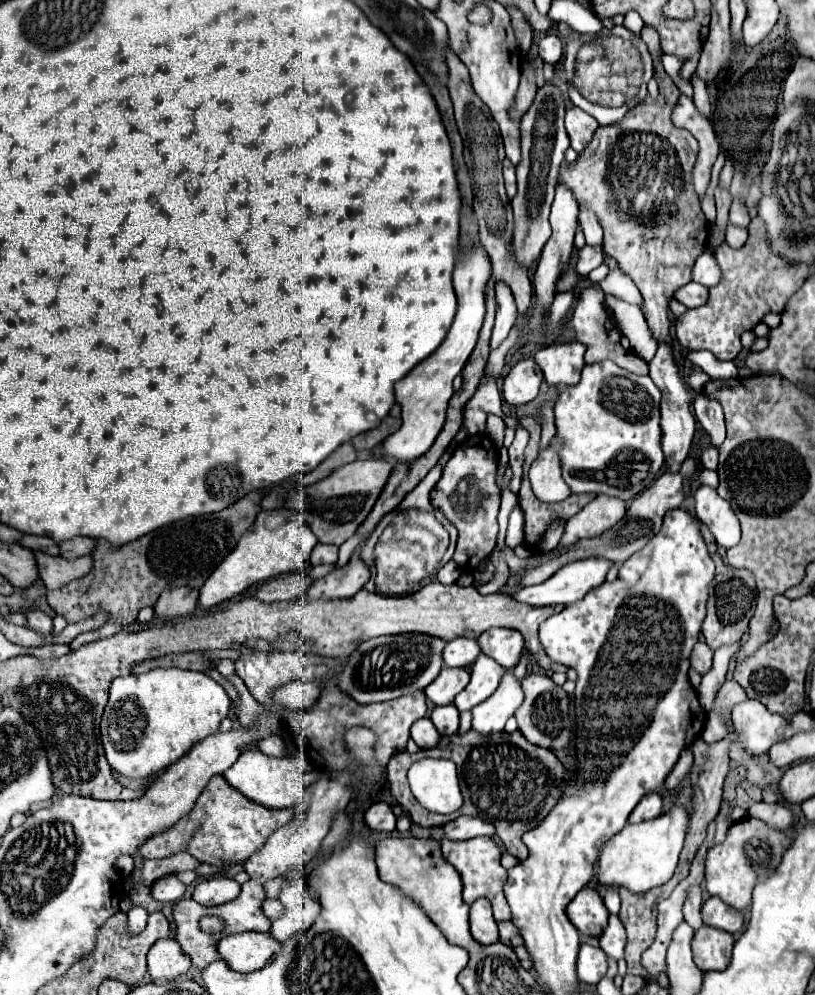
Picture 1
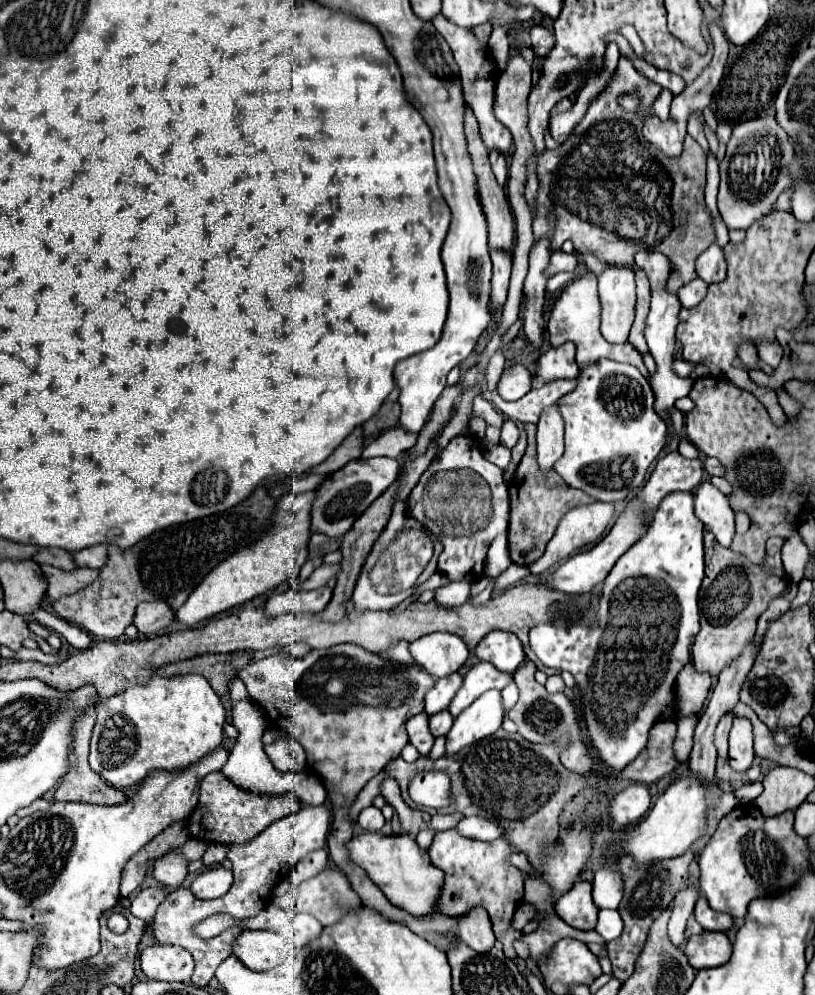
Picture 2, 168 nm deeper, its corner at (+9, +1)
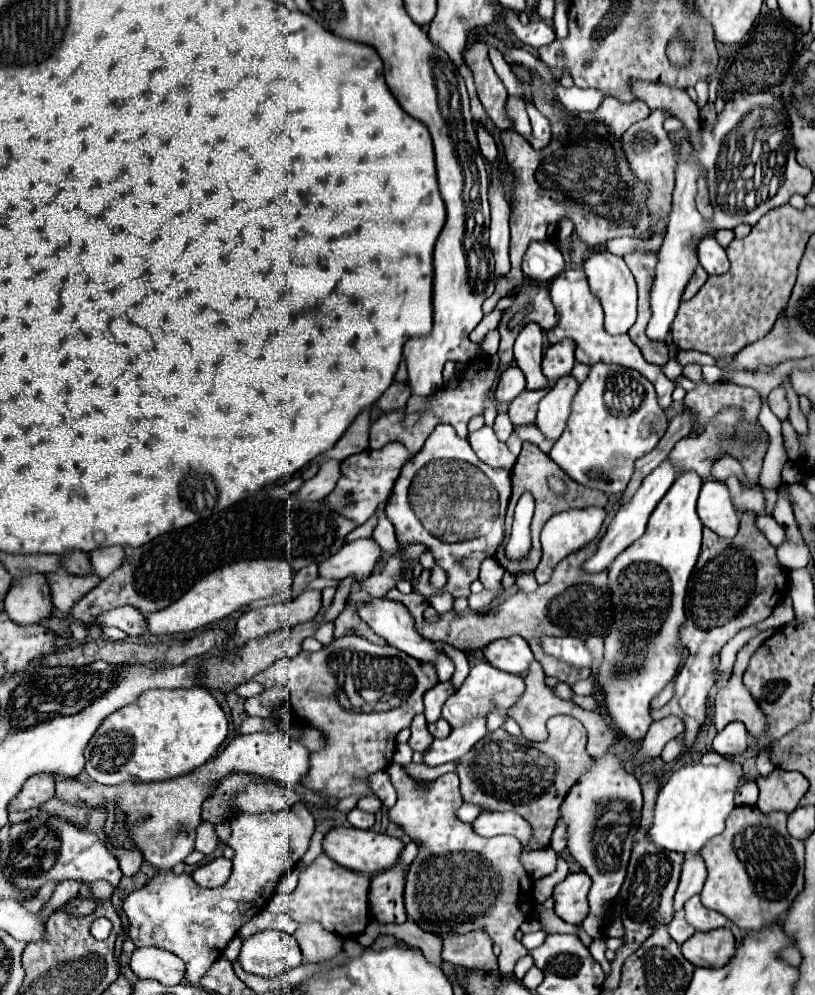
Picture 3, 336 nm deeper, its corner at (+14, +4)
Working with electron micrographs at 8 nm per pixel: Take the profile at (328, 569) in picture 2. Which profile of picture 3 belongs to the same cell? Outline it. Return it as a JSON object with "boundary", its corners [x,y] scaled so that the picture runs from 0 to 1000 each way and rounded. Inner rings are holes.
{"boundary":[[[442,541],[429,547],[422,547],[415,557],[410,557],[390,569],[393,581],[422,583],[425,579],[434,579],[437,585],[442,585],[459,573],[466,555],[469,553],[456,541]]]}

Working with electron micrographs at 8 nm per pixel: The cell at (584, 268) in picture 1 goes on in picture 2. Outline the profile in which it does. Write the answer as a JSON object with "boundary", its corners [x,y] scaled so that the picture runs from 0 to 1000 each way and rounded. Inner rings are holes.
{"boundary":[[[688,250],[679,252],[679,258],[674,262],[674,276],[679,278],[681,274],[688,274],[688,272],[703,272],[708,268],[708,260],[706,256],[698,256],[698,254],[691,254]]]}

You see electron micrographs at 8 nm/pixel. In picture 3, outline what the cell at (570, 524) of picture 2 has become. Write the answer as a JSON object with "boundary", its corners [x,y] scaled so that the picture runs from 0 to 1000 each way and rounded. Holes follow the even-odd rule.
{"boundary":[[[704,511],[704,513],[694,513],[694,515],[687,515],[687,517],[677,519],[667,527],[665,539],[663,539],[663,543],[665,543],[665,563],[663,563],[660,571],[655,573],[655,579],[658,579],[660,587],[667,587],[675,581],[680,569],[690,561],[694,561],[699,555],[707,555],[707,553],[717,551],[724,543],[729,543],[734,539],[736,531],[739,531],[741,521],[744,521],[741,511]]]}

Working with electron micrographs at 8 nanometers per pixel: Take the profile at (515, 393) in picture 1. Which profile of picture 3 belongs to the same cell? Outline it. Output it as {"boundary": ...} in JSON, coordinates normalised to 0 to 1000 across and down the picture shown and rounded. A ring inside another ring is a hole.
{"boundary":[[[626,368],[621,370],[613,380],[611,380],[611,386],[609,386],[609,392],[606,392],[606,400],[611,404],[626,404],[628,400],[633,400],[640,392],[645,390],[645,382],[643,382],[643,376],[636,368]]]}

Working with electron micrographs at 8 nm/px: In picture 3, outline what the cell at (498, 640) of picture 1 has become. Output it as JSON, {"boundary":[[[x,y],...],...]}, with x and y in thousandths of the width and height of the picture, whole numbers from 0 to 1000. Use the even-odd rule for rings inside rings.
{"boundary":[[[638,639],[606,643],[604,647],[591,651],[591,657],[594,657],[594,663],[601,665],[606,671],[613,671],[616,675],[628,675],[628,677],[643,677],[655,661],[648,645]]]}

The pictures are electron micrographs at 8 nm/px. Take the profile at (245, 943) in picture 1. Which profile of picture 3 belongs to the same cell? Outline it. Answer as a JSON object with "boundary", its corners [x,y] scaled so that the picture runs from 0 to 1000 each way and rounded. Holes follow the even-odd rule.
{"boundary":[[[321,935],[302,943],[292,961],[294,971],[314,981],[334,983],[371,969],[363,943],[344,935]]]}

